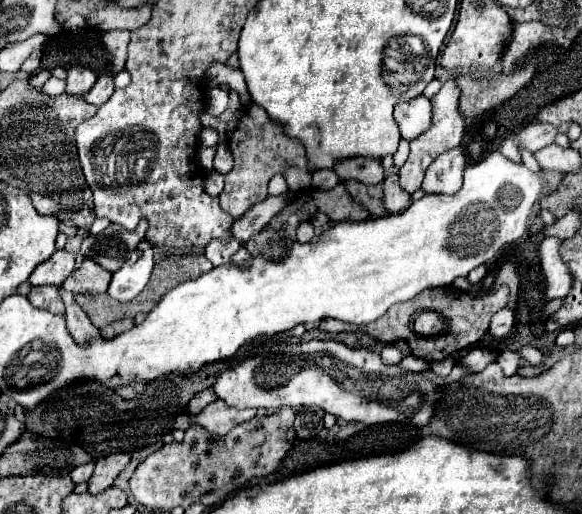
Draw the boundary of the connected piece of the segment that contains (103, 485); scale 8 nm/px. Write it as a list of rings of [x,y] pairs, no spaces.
[[[113,453],[107,457],[101,457],[95,463],[95,471],[89,479],[89,493],[97,495],[101,491],[105,491],[107,487],[113,485],[115,477],[123,471],[123,467],[129,463],[129,455],[127,453]]]

